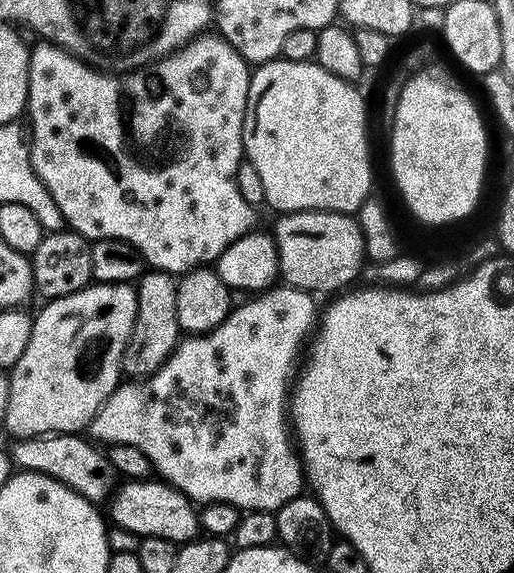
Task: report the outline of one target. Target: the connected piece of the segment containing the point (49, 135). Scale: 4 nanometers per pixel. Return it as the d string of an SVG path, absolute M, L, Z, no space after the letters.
M206 31L188 41L180 49L162 57L156 62L153 71L130 71L127 73L111 73L93 68L87 62L73 57L65 49L53 42L38 40L29 51L29 82L27 83L27 133L31 138L29 146L30 161L35 175L46 185L47 191L65 217L65 224L74 233L82 233L90 242L99 239L123 239L137 249L137 254L150 270L159 273L180 275L191 269L200 269L216 262L219 255L235 239L254 232L253 213L255 206L247 203L243 195L239 195L237 186L237 169L240 167L245 148L243 147L243 123L247 111L247 95L249 94L249 78L251 66L249 62L227 43L224 37L213 31Z

